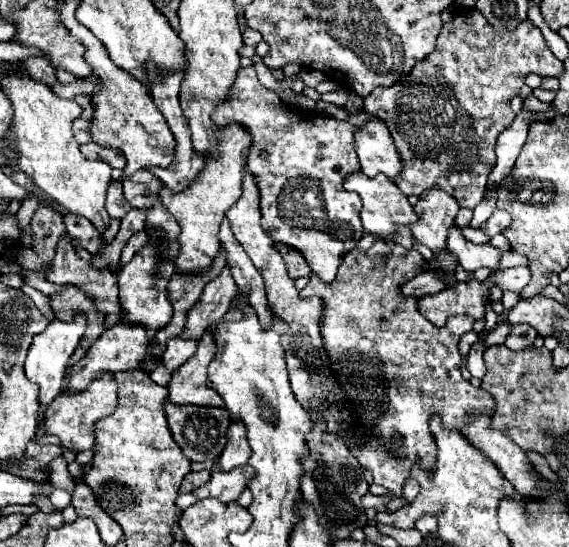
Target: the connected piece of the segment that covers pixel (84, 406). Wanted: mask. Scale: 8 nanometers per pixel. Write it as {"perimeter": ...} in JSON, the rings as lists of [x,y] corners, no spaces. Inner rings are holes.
{"perimeter":[[[104,375],[98,381],[94,381],[82,395],[58,395],[44,413],[44,429],[46,435],[56,435],[60,439],[60,445],[64,449],[72,449],[76,453],[88,451],[94,445],[94,423],[106,415],[114,413],[114,407],[118,407],[116,401],[116,383],[112,375]]]}

